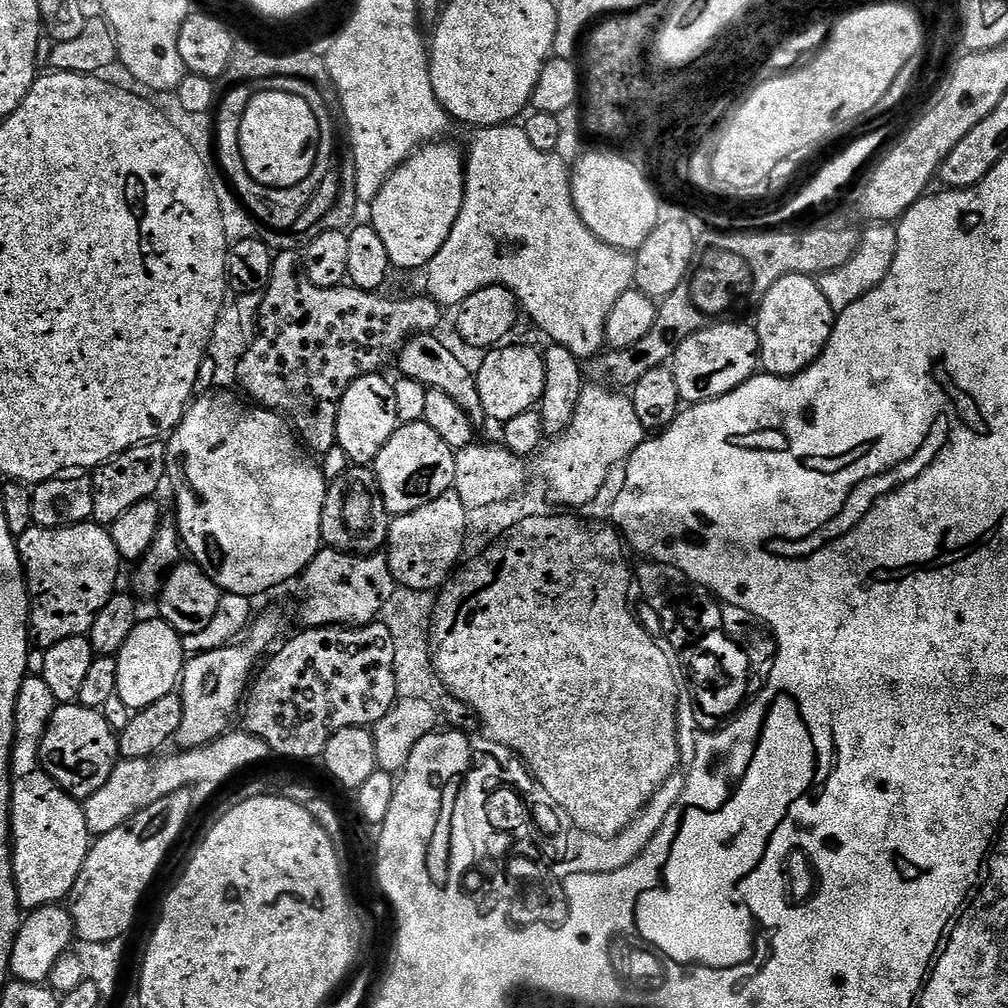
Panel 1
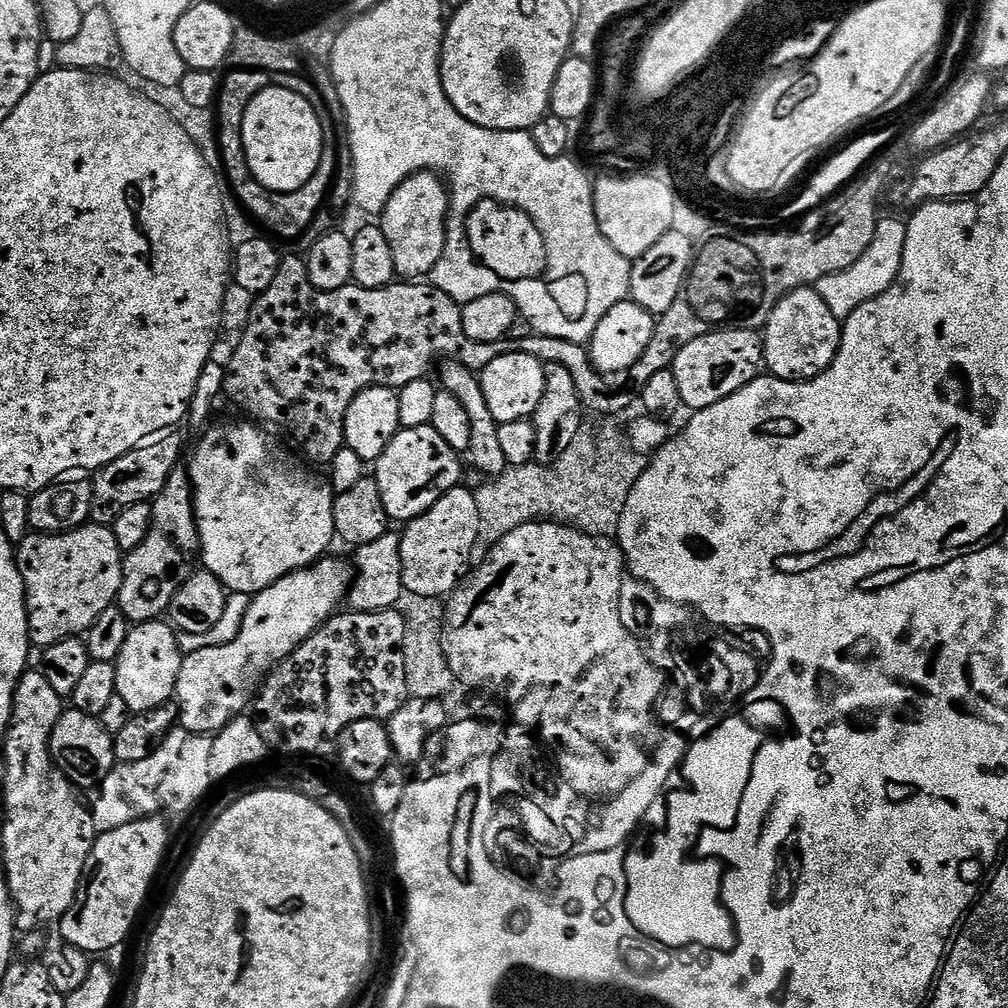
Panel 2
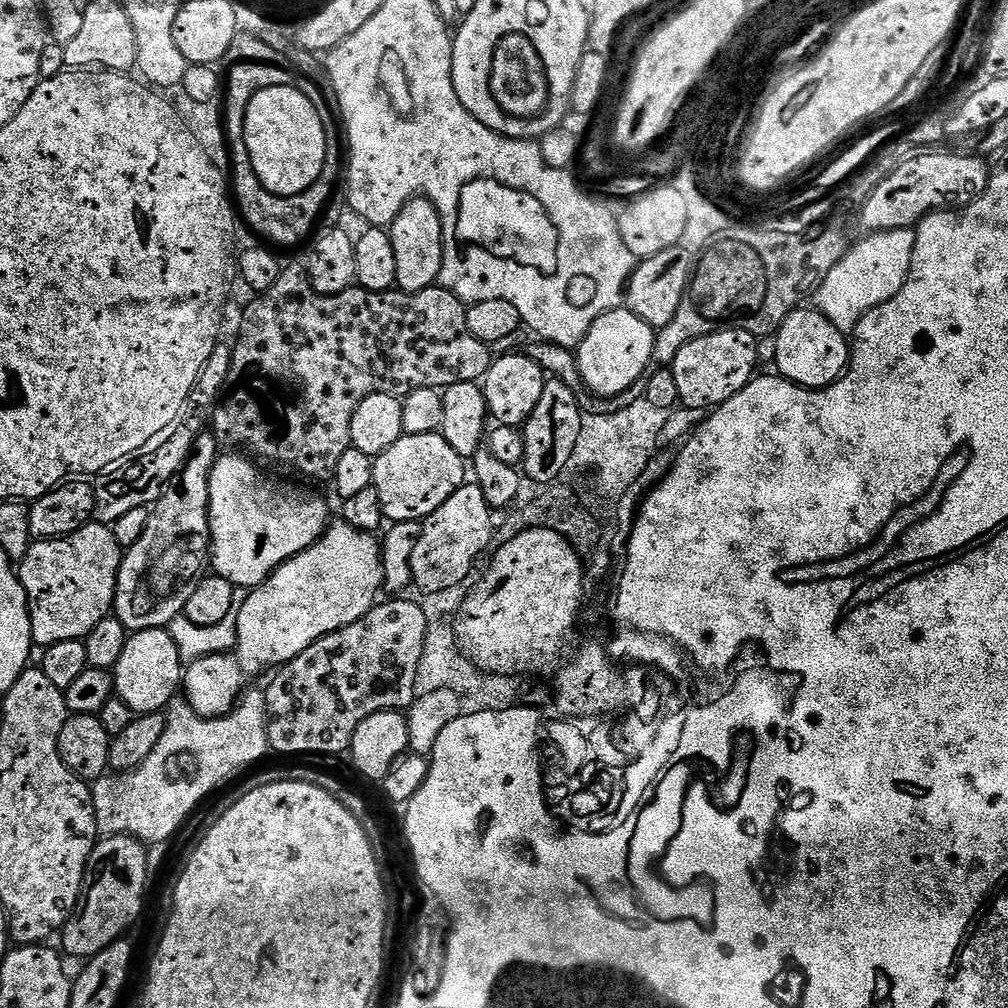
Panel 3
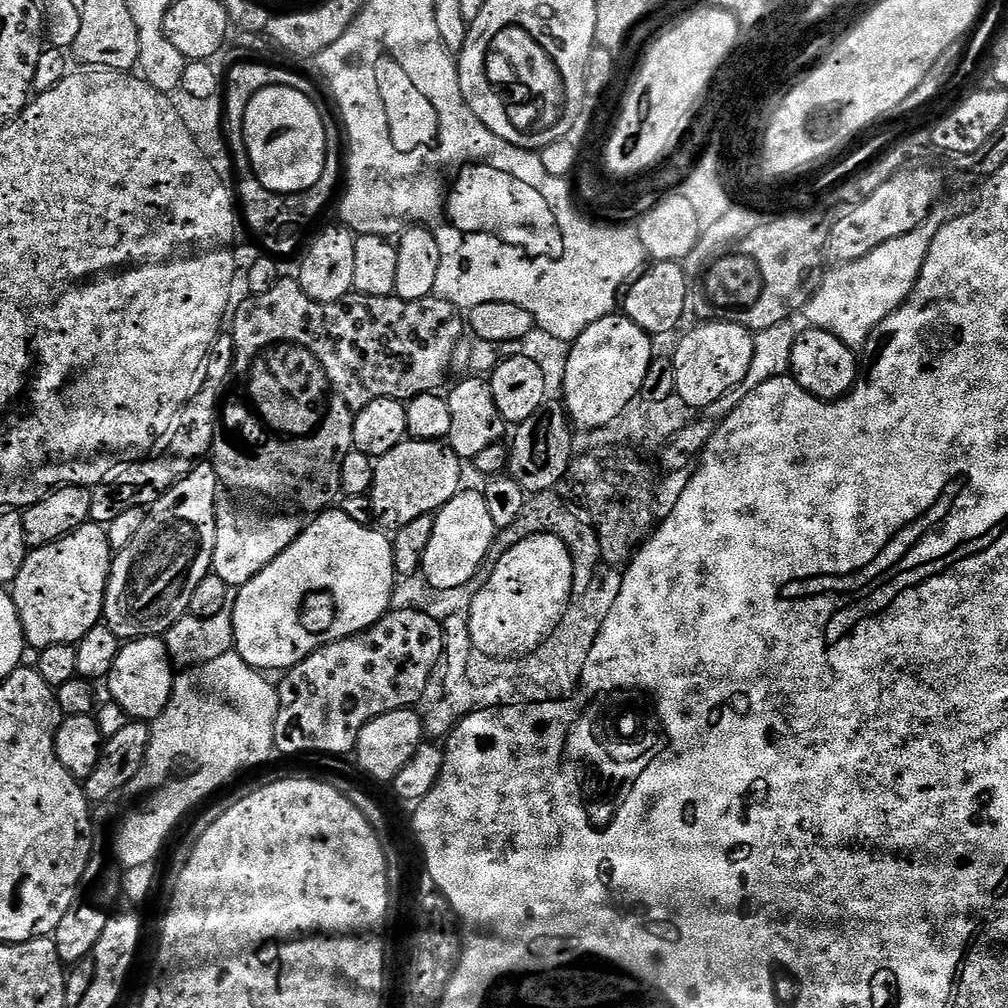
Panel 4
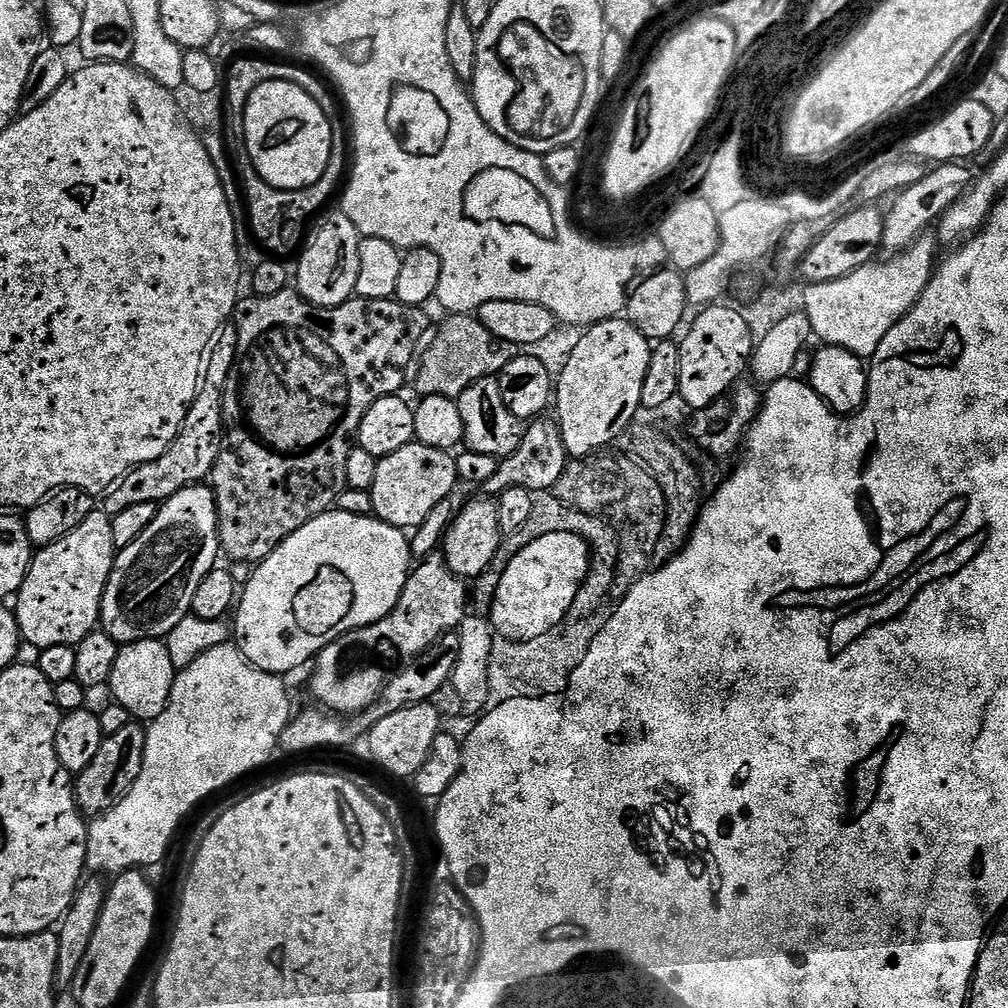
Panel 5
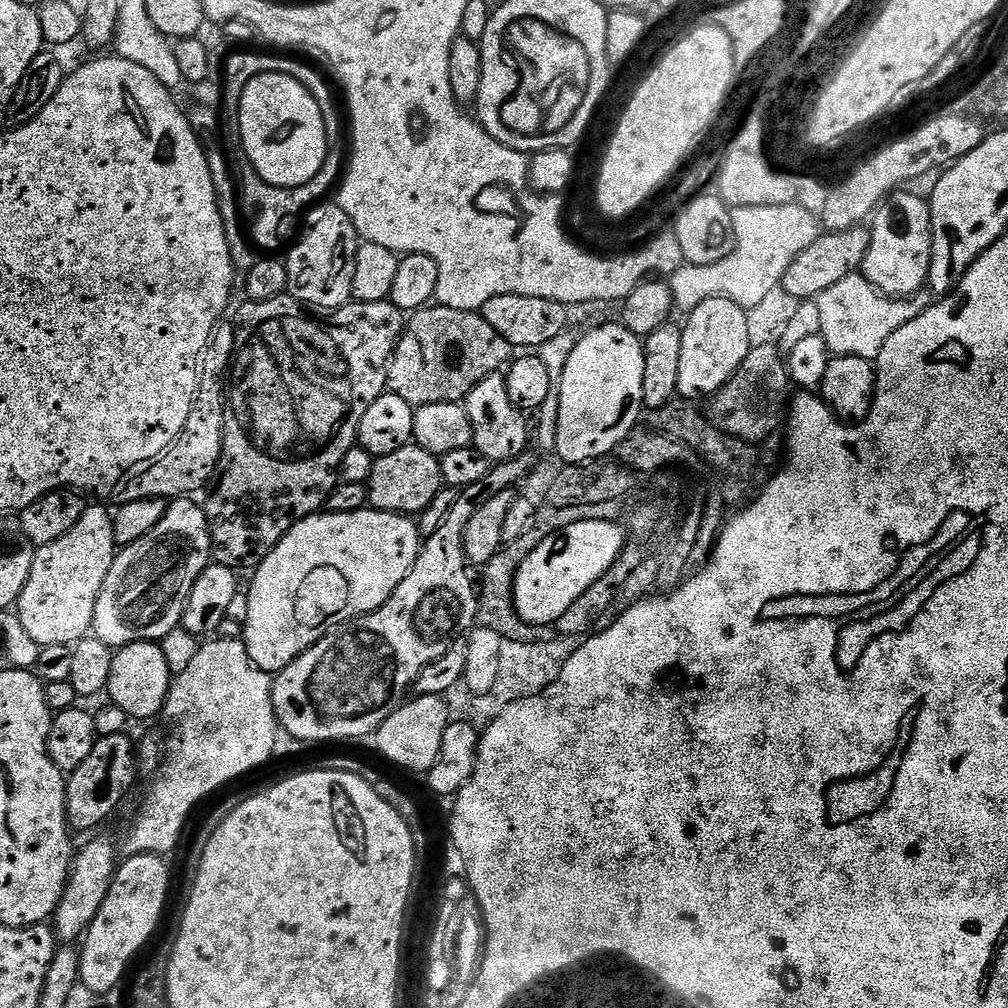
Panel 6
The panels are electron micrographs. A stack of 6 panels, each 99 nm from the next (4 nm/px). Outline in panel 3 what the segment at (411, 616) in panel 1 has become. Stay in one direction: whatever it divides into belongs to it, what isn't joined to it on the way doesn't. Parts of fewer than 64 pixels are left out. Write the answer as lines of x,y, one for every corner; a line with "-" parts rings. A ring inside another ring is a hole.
459,584
443,591
427,592
421,597
420,605
427,614
428,628
422,660
415,675
414,692
416,697
425,697
434,694
437,690
452,689
465,700
465,715
500,712
500,696
510,700
517,694
520,684
515,677
481,671
460,651
455,629
449,620
459,611
467,593
465,585
-
447,619
448,623
446,623

